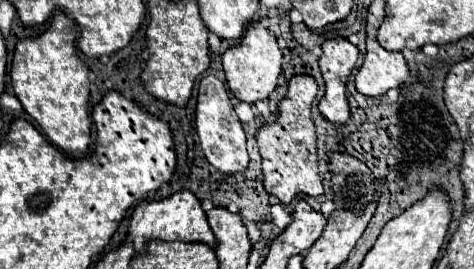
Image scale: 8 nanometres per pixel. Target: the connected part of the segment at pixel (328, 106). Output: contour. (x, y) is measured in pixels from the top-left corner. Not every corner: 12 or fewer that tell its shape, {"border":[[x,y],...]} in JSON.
{"border":[[342,39],[322,45],[326,93],[318,105],[332,123],[346,123],[346,81],[358,49]]}

